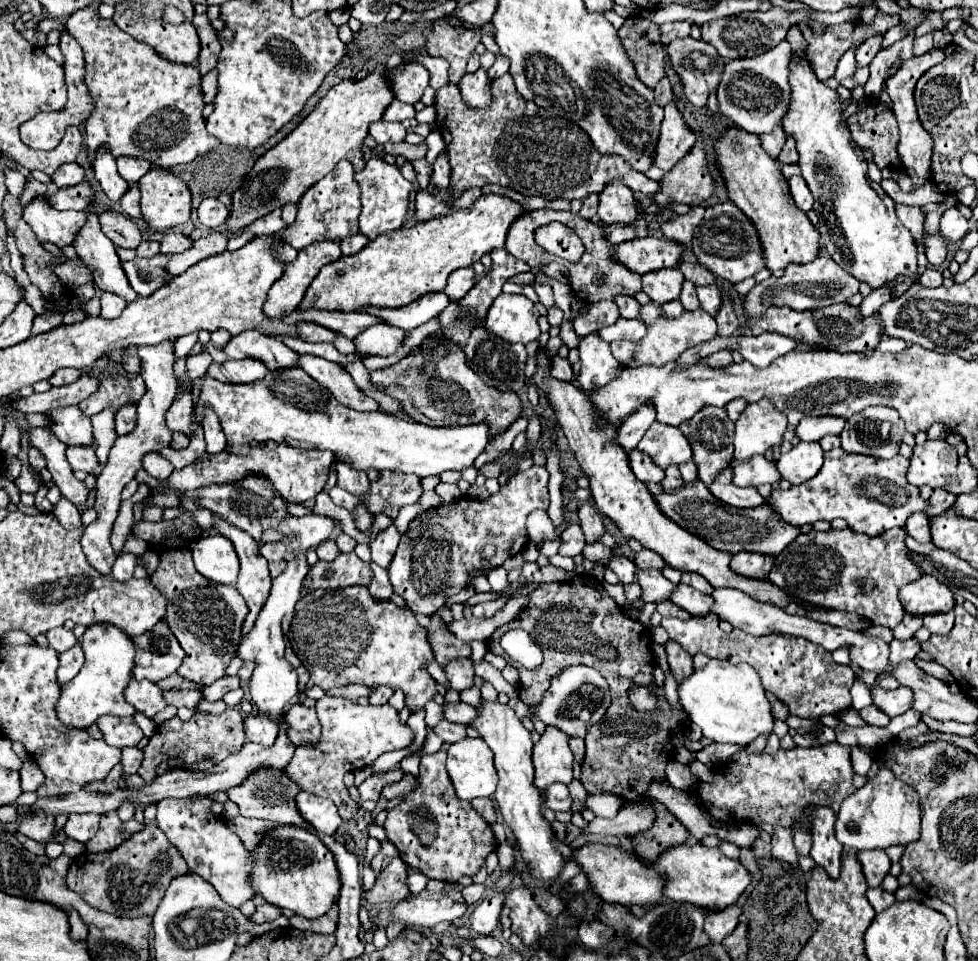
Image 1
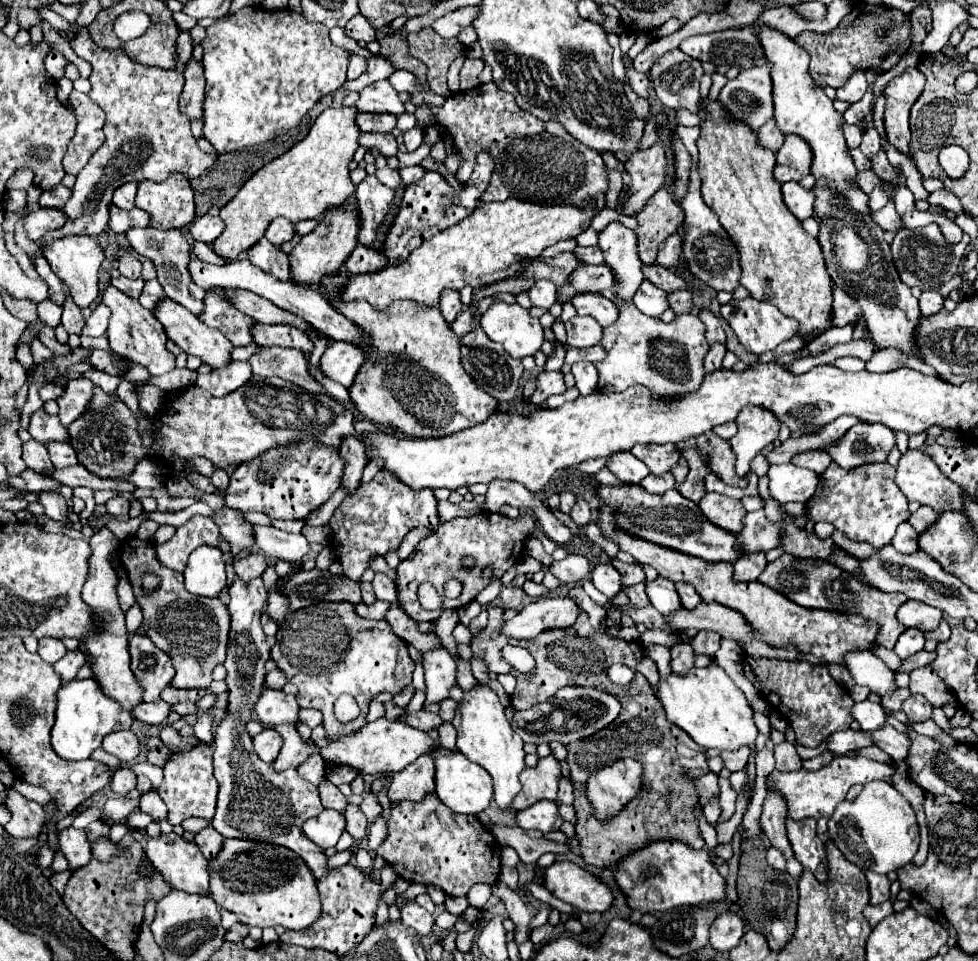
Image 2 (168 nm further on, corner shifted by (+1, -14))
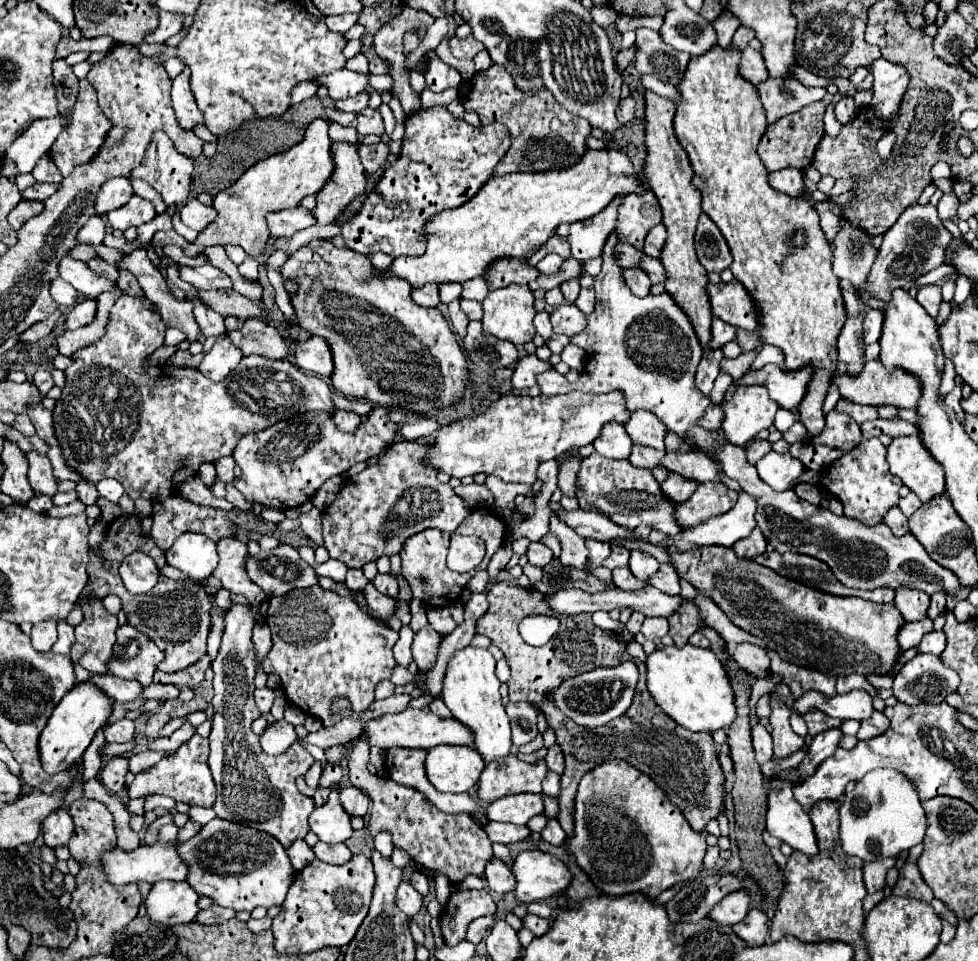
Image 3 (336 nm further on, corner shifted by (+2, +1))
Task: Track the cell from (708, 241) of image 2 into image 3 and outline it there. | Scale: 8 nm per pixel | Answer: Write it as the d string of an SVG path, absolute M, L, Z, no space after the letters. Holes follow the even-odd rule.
M702 213L698 219L694 245L696 245L696 253L698 253L700 263L710 273L712 271L722 273L724 269L730 267L730 263L732 263L730 247L728 247L724 235L720 233L720 229L716 227L716 223L706 213Z

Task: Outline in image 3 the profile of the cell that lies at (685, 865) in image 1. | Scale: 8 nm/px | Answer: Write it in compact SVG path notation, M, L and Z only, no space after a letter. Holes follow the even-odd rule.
M610 759L596 769L588 771L576 795L576 837L568 839L564 847L576 857L578 865L590 875L590 879L612 897L628 895L628 893L642 893L648 899L656 899L662 891L678 885L694 881L704 871L704 855L706 855L706 835L696 833L688 821L682 817L676 805L666 801L666 795L660 793L658 785L642 771L632 767L628 761Z

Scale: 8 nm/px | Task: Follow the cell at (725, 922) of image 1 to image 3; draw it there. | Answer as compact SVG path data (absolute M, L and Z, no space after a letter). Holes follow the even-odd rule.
M732 891L728 893L714 909L710 911L710 919L720 925L736 925L748 915L748 893L746 891Z

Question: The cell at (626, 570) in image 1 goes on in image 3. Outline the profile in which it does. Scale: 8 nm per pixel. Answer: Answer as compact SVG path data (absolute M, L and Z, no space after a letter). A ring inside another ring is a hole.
M588 539L588 541L586 541L586 547L588 547L588 551L590 551L588 563L590 563L592 567L602 567L604 559L610 555L610 545L608 545L608 543L602 543L602 541Z

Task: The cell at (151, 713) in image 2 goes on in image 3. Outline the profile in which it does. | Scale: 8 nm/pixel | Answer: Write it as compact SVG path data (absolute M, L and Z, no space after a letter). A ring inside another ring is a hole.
M106 673L102 677L94 675L92 681L96 685L102 685L102 689L106 689L106 693L110 693L110 697L114 697L114 701L120 701L120 703L136 701L142 695L142 689L144 689L138 681L128 681L128 679L116 677L112 673Z

